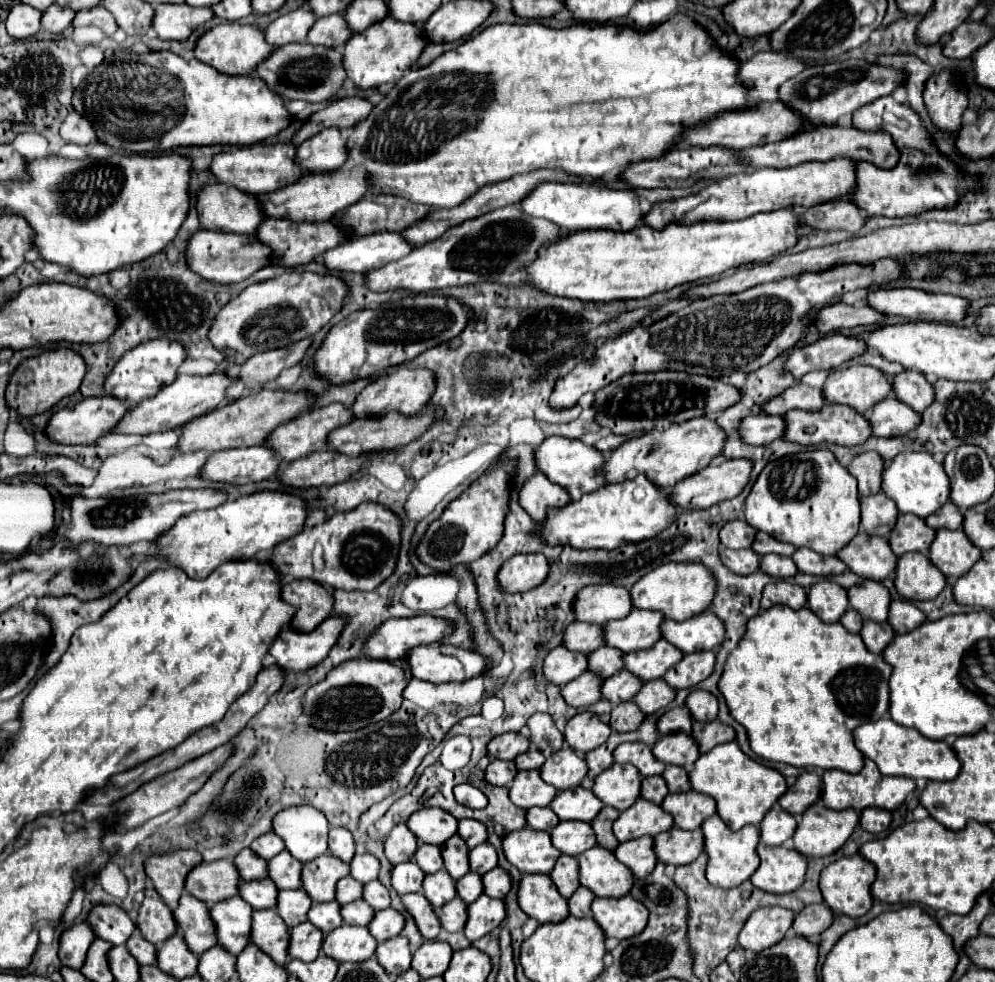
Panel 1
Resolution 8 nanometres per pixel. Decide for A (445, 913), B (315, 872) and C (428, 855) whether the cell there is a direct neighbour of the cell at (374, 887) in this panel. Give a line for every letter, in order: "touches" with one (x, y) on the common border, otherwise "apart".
A: apart
B: apart
C: apart

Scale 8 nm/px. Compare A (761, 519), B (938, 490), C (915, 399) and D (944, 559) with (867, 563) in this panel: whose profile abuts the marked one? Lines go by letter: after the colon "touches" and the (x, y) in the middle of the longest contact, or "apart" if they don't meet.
A: touches (848, 542)
B: apart
C: apart
D: apart

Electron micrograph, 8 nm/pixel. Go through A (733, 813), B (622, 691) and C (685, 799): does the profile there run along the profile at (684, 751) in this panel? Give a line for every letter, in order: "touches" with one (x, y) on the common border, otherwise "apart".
A: touches (695, 761)
B: apart
C: apart

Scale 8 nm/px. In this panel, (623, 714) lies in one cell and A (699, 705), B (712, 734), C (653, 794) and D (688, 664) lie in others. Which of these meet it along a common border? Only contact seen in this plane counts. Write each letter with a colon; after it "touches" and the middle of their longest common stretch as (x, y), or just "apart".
A: apart
B: apart
C: apart
D: apart

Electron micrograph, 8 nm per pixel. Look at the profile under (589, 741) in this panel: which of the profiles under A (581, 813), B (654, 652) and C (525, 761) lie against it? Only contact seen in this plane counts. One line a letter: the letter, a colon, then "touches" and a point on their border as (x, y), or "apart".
A: apart
B: apart
C: apart

